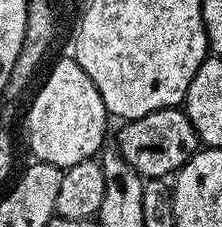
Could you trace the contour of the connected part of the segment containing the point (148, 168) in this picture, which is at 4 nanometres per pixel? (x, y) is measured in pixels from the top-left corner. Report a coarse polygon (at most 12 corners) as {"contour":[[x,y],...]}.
{"contour":[[178,107],[121,126],[116,144],[144,179],[169,178],[200,148]]}

